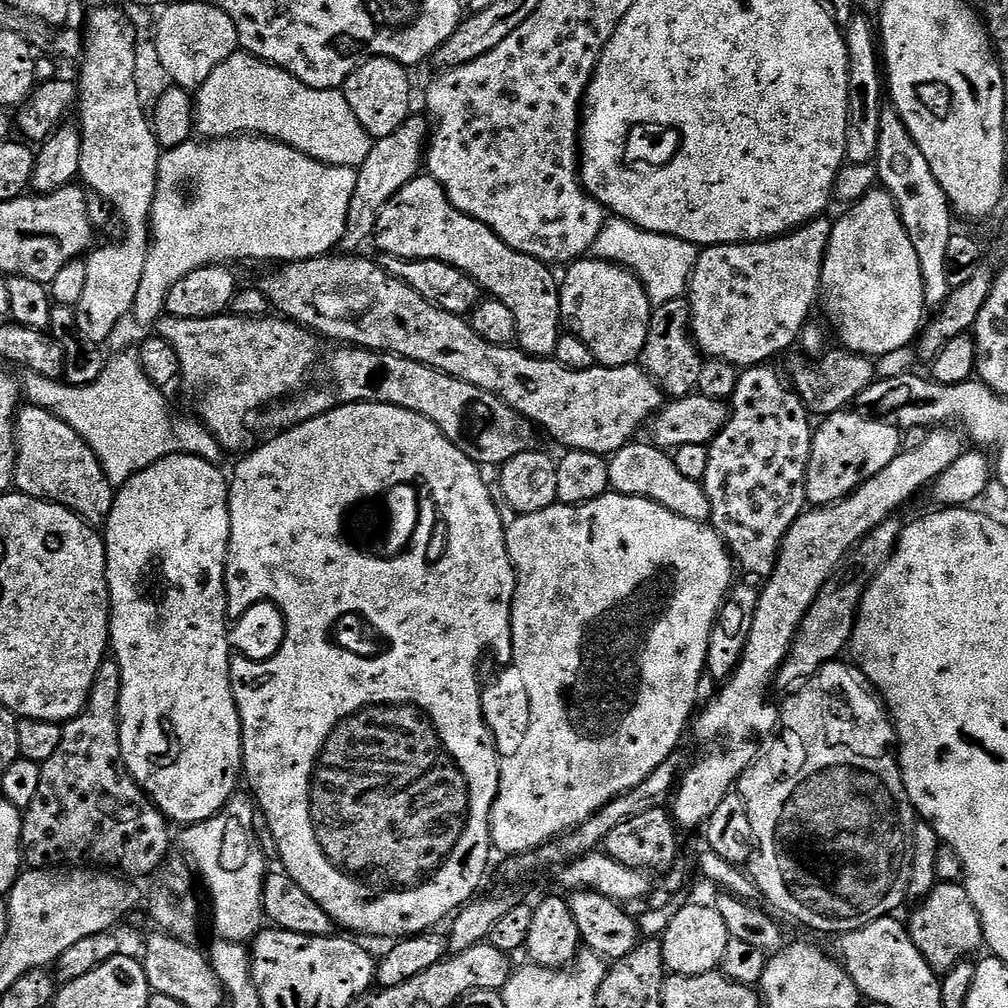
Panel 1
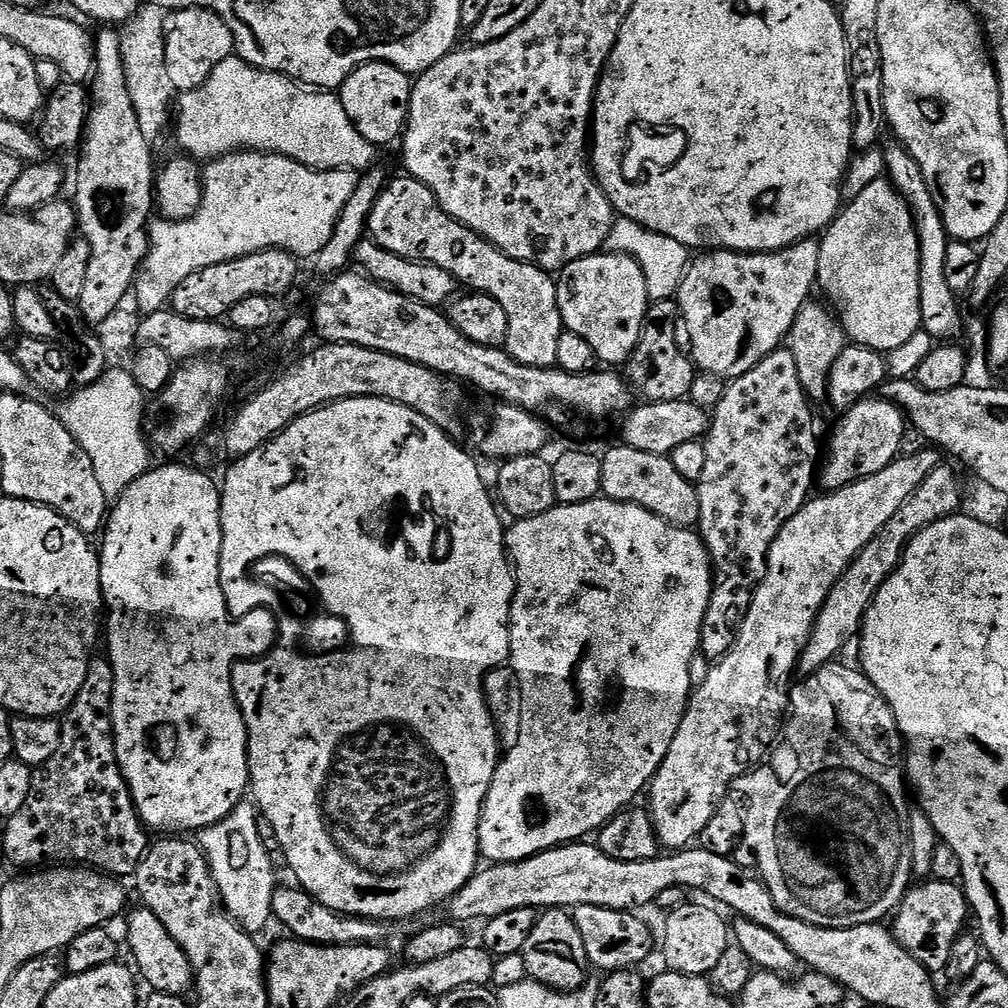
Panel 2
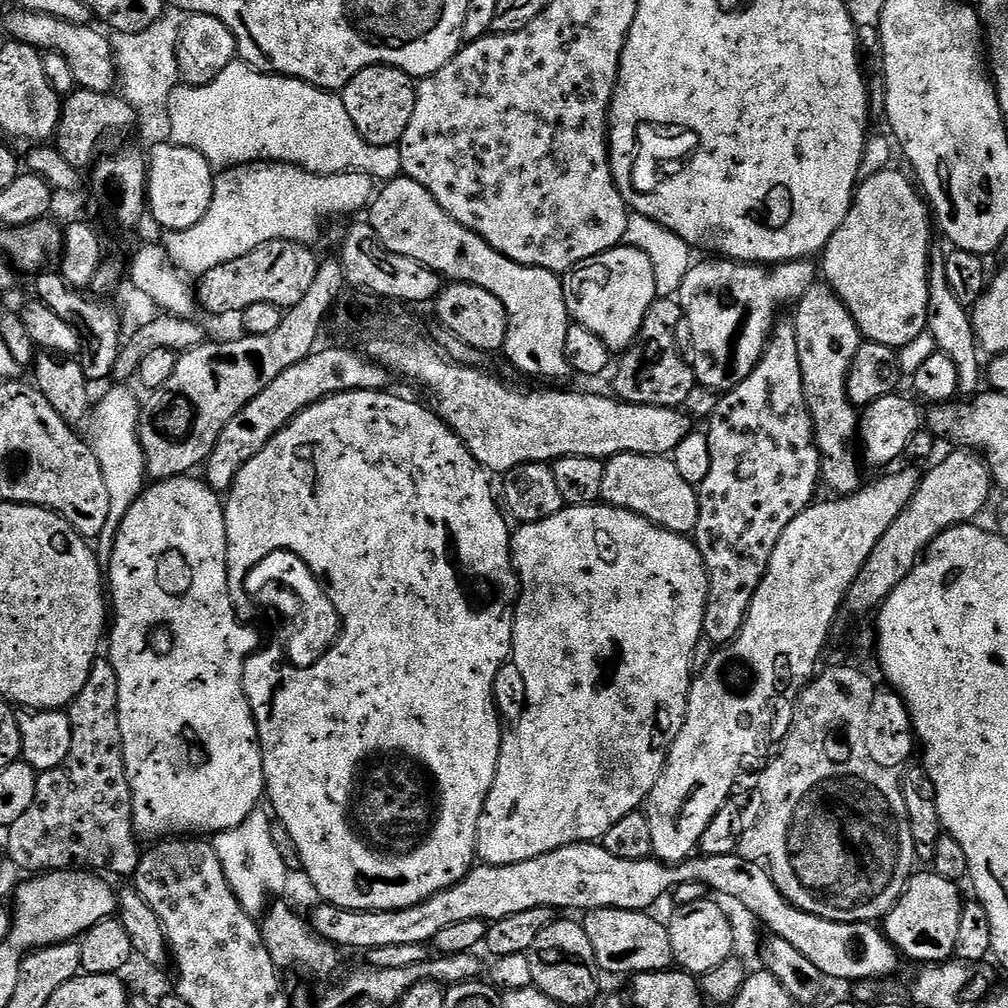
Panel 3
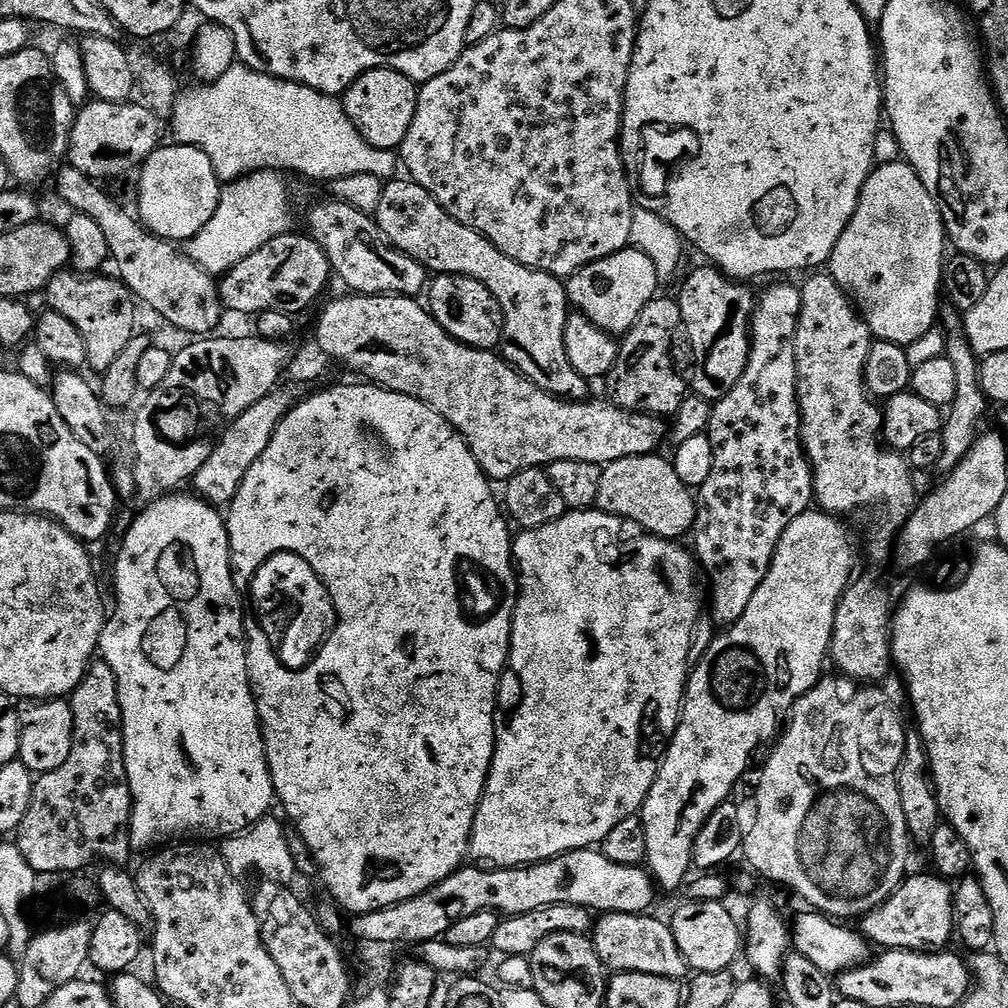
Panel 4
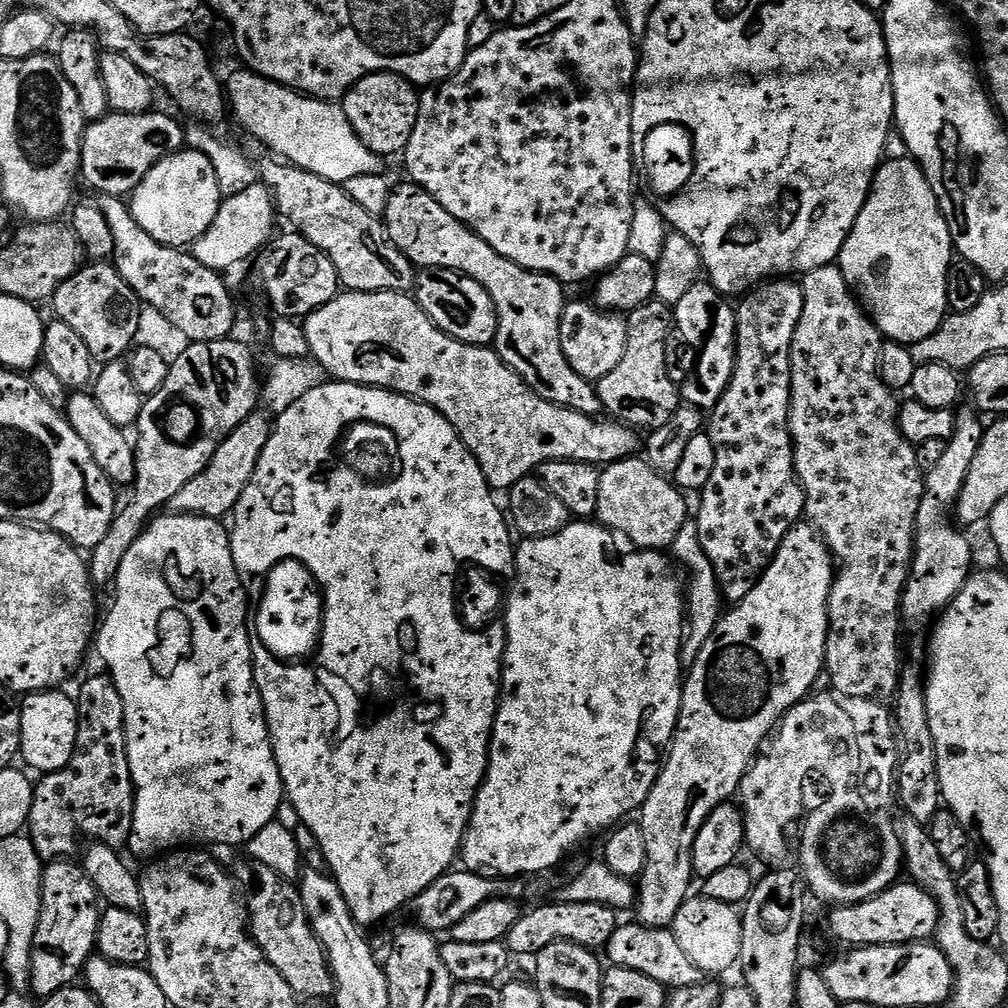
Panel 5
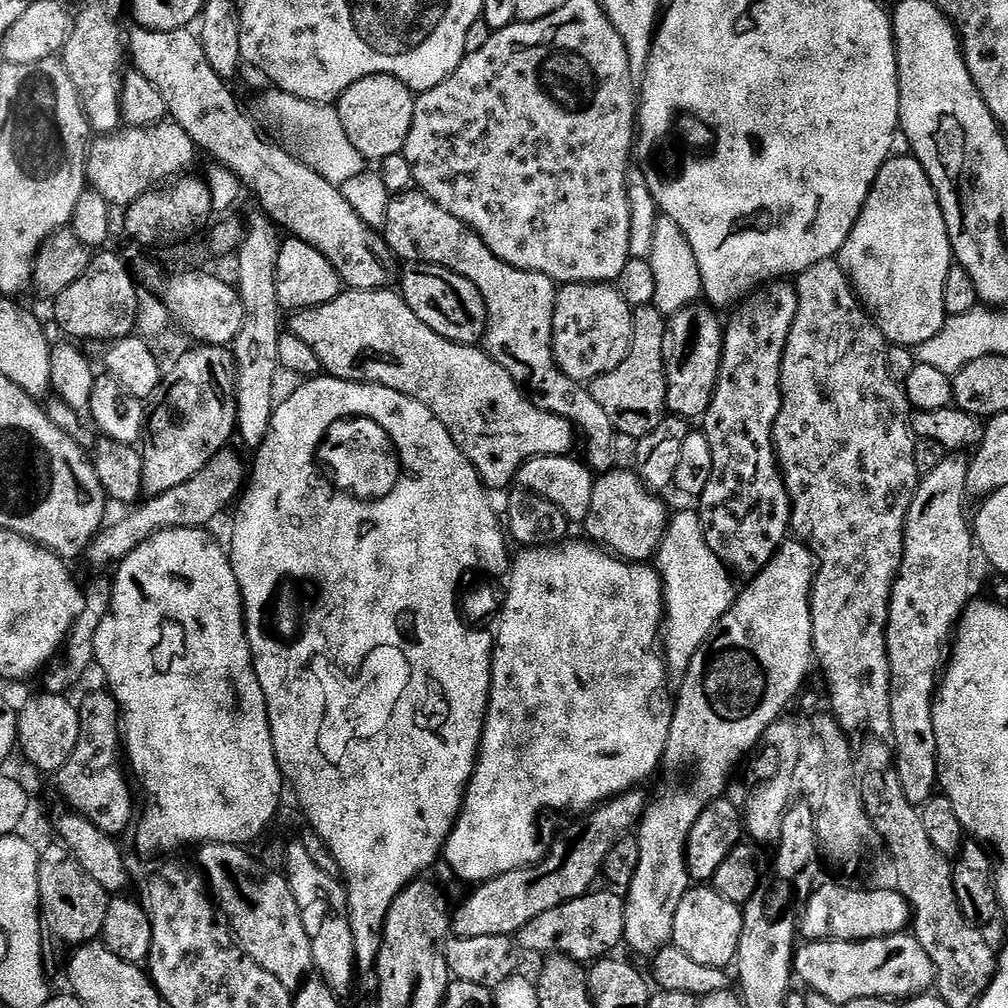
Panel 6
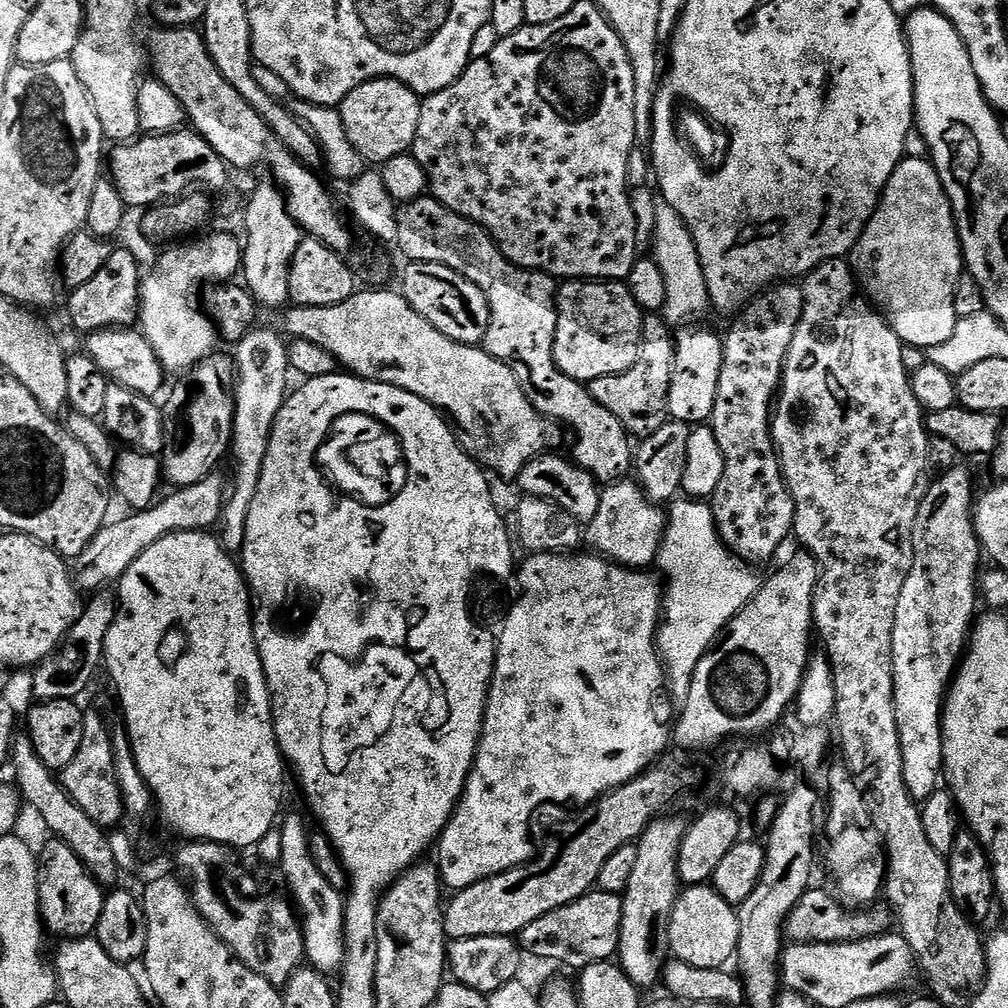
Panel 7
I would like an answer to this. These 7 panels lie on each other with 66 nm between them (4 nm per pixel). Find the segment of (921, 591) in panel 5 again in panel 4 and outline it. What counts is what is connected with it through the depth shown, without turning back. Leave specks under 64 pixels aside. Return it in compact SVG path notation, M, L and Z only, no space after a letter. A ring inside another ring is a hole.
M944 306L938 313L938 320L943 331L947 333L944 350L950 366L954 366L954 402L948 405L942 420L942 454L938 465L939 471L947 474L954 466L958 466L962 458L966 458L966 454L974 446L981 431L980 419L987 414L988 408L990 409L990 401L980 385L980 360L961 330L961 313L951 306Z

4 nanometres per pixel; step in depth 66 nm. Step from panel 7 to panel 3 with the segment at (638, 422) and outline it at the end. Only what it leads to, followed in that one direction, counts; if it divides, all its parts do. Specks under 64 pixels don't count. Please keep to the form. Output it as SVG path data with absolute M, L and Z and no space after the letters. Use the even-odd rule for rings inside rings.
M658 298L646 310L646 318L642 318L642 330L638 330L636 340L619 357L620 365L616 368L615 395L625 404L641 404L642 406L662 406L663 408L680 408L686 402L690 392L698 387L696 375L691 363L680 357L676 349L676 331L681 331L685 323L684 311L676 298Z

